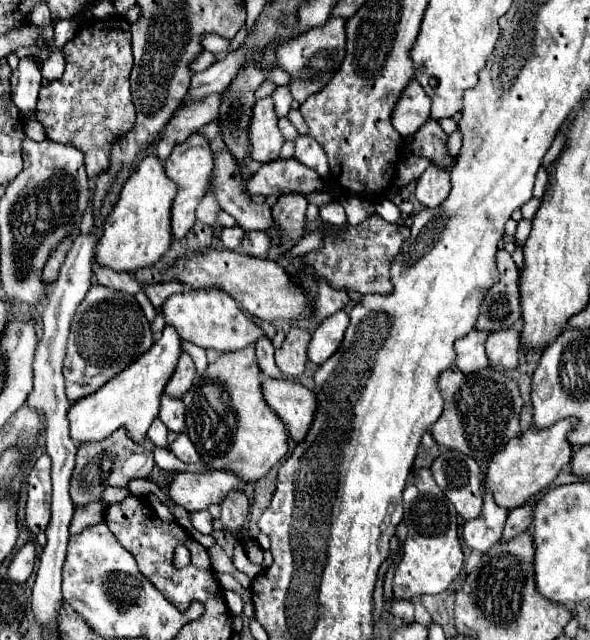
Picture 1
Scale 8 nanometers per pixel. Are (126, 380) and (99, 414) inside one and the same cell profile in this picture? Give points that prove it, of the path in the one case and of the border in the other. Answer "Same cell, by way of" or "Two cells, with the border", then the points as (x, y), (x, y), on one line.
Same cell, by way of (112, 401)

